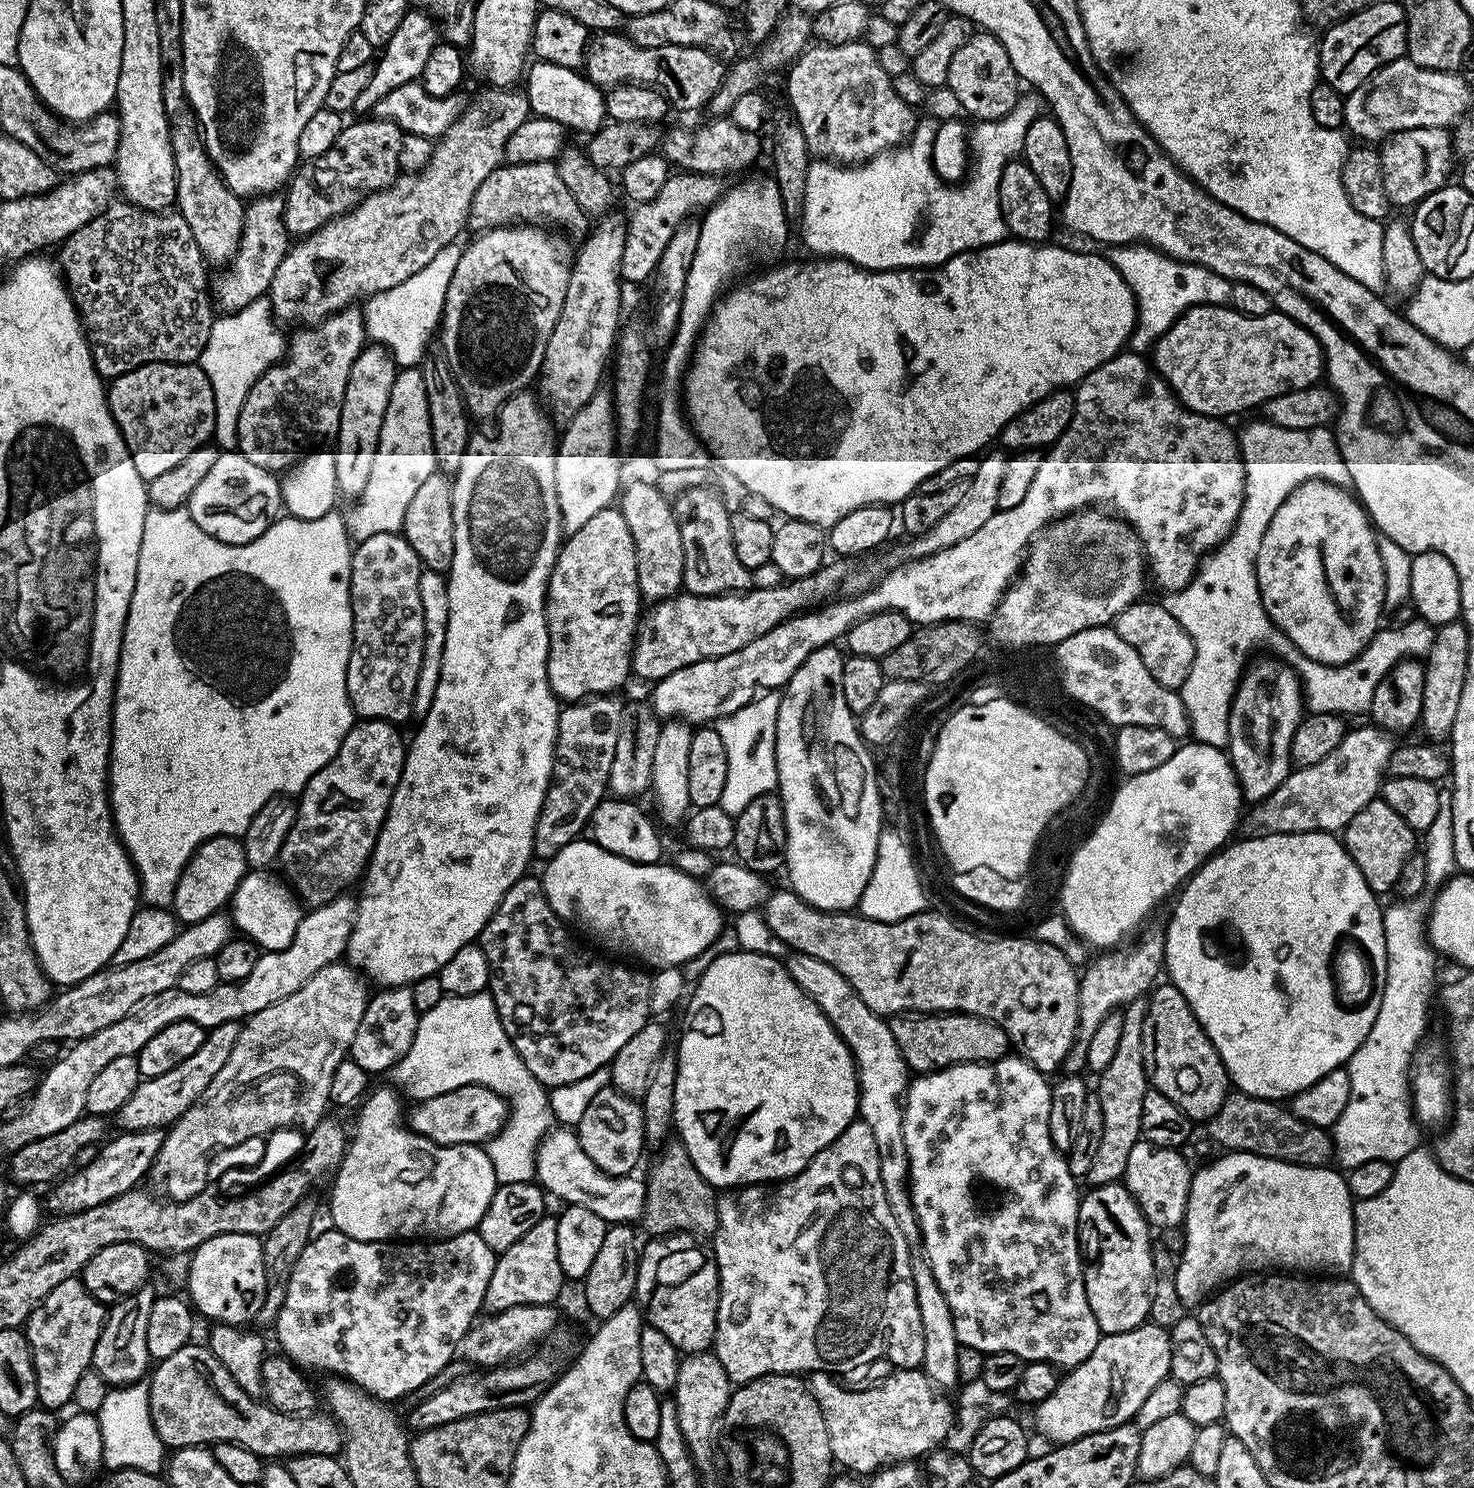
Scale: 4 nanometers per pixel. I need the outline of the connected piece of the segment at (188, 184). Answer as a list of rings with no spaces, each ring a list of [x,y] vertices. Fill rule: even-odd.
[[[180,120],[175,121],[174,127],[172,129],[172,149],[176,155],[176,202],[175,207],[178,209],[179,214],[182,218],[186,218],[186,226],[190,226],[190,234],[194,234],[194,242],[198,242],[198,250],[203,254],[205,261],[209,265],[220,264],[216,266],[224,266],[231,261],[232,257],[235,256],[238,246],[240,245],[240,235],[242,234],[242,226],[244,225],[244,209],[246,207],[245,201],[241,197],[236,196],[230,189],[226,186],[226,182],[222,177],[220,177],[220,171],[212,165],[212,159],[204,153],[204,145],[202,143],[201,133],[198,131],[197,125],[195,123]]]

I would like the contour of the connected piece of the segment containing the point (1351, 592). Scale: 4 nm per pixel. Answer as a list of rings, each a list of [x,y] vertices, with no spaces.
[[[1325,480],[1302,482],[1278,506],[1278,514],[1270,518],[1262,546],[1258,546],[1256,577],[1260,601],[1269,621],[1288,635],[1303,659],[1335,665],[1350,663],[1381,627],[1380,612],[1385,611],[1384,571],[1377,539],[1374,525],[1359,499],[1347,487]]]

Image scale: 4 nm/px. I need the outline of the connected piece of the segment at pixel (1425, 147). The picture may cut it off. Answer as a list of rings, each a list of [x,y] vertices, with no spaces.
[[[1419,128],[1393,132],[1378,151],[1382,158],[1382,174],[1386,178],[1386,196],[1397,209],[1408,208],[1425,200],[1449,183],[1454,157],[1454,136],[1446,128]]]

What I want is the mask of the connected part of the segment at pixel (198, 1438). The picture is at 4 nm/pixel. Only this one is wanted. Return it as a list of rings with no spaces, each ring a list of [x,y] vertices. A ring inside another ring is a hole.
[[[189,1342],[170,1354],[170,1358],[159,1361],[151,1369],[149,1386],[150,1418],[153,1419],[154,1430],[161,1439],[165,1449],[199,1448],[201,1446],[215,1446],[222,1442],[230,1442],[238,1446],[246,1446],[246,1450],[254,1450],[261,1458],[291,1458],[306,1454],[322,1454],[323,1456],[341,1455],[345,1435],[331,1415],[316,1416],[305,1414],[291,1416],[271,1408],[263,1399],[246,1394],[234,1378],[230,1378],[230,1370],[214,1358],[214,1354],[203,1343]]]

